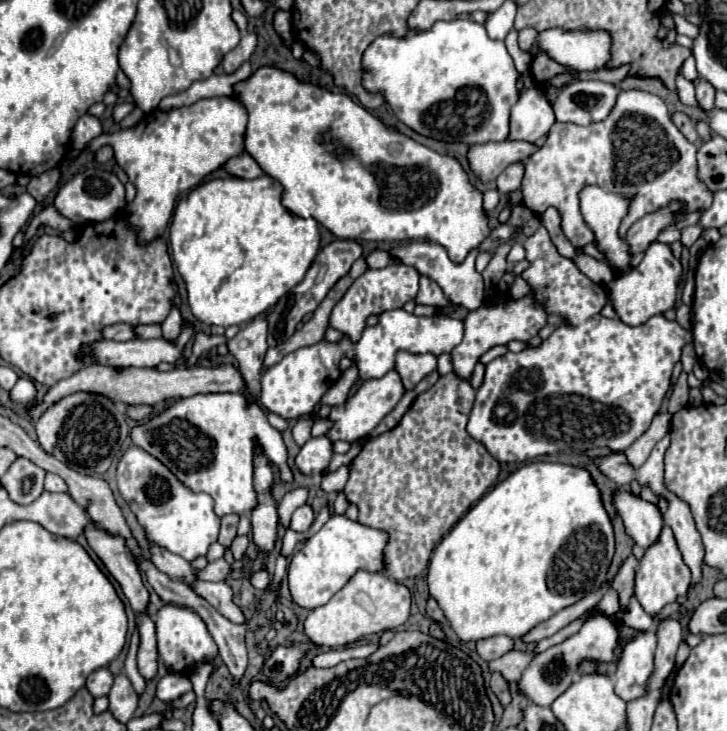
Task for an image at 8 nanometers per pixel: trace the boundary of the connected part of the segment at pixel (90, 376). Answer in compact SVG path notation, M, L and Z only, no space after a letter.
M215 365L215 367L179 367L173 371L157 371L157 369L115 369L115 367L83 367L71 377L59 381L53 385L43 401L35 407L31 407L31 417L37 419L55 399L61 399L63 395L71 395L75 391L99 391L101 395L107 395L115 403L161 403L161 401L175 401L175 399L187 399L197 393L243 393L245 381L237 367L233 365Z

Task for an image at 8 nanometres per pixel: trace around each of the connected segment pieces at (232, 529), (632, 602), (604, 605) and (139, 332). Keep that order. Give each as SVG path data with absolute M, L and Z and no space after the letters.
M223 515L221 517L221 533L219 533L219 543L221 545L225 545L225 547L231 545L231 541L237 535L237 521L239 521L237 515Z
M635 597L629 599L629 603L623 611L623 623L637 631L647 631L647 629L655 627L655 619L643 611L643 607L639 605L639 601Z
M609 587L607 593L605 593L605 597L601 599L601 603L595 609L599 609L605 615L615 615L621 609L621 605L619 605L619 593L613 587Z
M157 323L137 325L137 327L135 327L135 335L137 335L137 339L161 339L161 337L163 337L161 325L157 325Z

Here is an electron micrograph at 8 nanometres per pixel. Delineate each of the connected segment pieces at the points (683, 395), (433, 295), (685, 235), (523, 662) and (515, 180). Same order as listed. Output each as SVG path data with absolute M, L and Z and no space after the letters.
M682 372L671 389L668 399L668 412L671 415L689 404L690 387L687 383L687 377L687 373Z
M421 277L419 279L419 293L415 297L415 303L445 307L445 305L449 305L449 299L443 295L443 291L439 291L439 285L433 279Z
M685 227L685 229L681 229L681 243L685 247L691 247L695 243L695 239L699 237L699 233L701 233L699 227Z
M509 651L507 655L489 663L491 671L499 671L507 681L515 683L521 679L527 665L533 661L535 651Z
M515 163L515 165L509 165L499 177L497 177L497 187L499 187L499 193L511 193L511 191L517 191L521 187L521 179L523 179L523 171L525 167L521 163Z

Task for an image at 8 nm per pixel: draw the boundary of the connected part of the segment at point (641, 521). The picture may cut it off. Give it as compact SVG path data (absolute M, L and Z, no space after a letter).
M617 491L613 503L625 523L627 533L641 549L649 549L657 543L659 533L663 529L663 515L655 505L627 491Z

